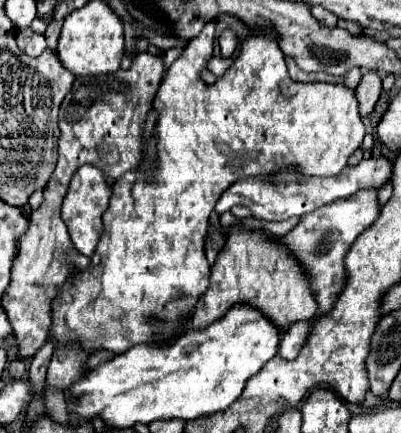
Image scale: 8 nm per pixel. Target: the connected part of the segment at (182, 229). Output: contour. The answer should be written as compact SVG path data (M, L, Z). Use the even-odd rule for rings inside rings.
M211 19L203 27L203 31L189 41L189 45L185 47L181 57L173 61L173 65L167 69L167 73L163 75L163 79L161 79L161 83L157 87L157 93L155 93L155 99L153 99L153 111L157 113L157 123L155 123L155 147L157 147L157 153L155 153L155 159L153 159L151 173L135 169L135 171L129 171L123 179L115 181L109 209L103 215L105 231L101 235L101 241L99 241L93 257L91 257L89 267L85 271L81 271L77 277L67 279L67 283L63 285L63 291L59 291L59 295L53 301L51 337L55 339L57 345L69 343L69 341L81 341L83 349L87 349L87 351L109 349L113 353L123 353L123 351L131 349L133 345L153 343L153 335L155 335L155 343L171 339L173 337L173 327L177 327L181 317L191 313L197 299L209 287L209 263L207 263L207 257L205 257L205 233L207 233L207 225L209 225L209 215L211 215L217 199L221 197L221 193L229 185L233 185L237 179L251 177L251 175L271 175L277 169L287 167L289 163L297 163L297 167L301 167L301 171L305 175L325 175L325 177L337 175L347 165L347 159L361 147L363 137L365 137L365 125L363 125L363 119L361 119L361 113L359 113L359 103L357 103L355 91L345 87L345 85L333 85L333 83L297 83L297 81L293 81L289 77L289 73L287 73L287 67L285 67L285 55L279 49L279 39L281 37L277 35L277 31L271 31L271 33L261 31L259 33L259 31L251 29L251 33L245 39L241 39L241 49L239 49L239 55L235 57L233 65L221 77L217 77L217 81L213 85L205 83L201 79L201 73L207 71L207 63L213 57L215 29L217 29L217 23L215 23L215 19ZM151 315L155 315L159 319L165 319L169 323L165 323L161 329L153 329L153 327L145 325L145 319L151 317Z

